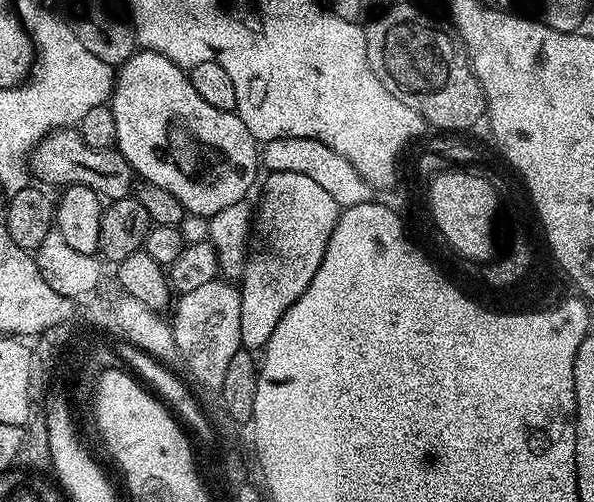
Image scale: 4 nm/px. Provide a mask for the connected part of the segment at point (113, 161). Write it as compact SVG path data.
M74 127L57 128L47 133L29 153L29 168L44 185L84 184L99 193L104 201L120 200L132 195L133 173L122 153L114 147L94 148Z

